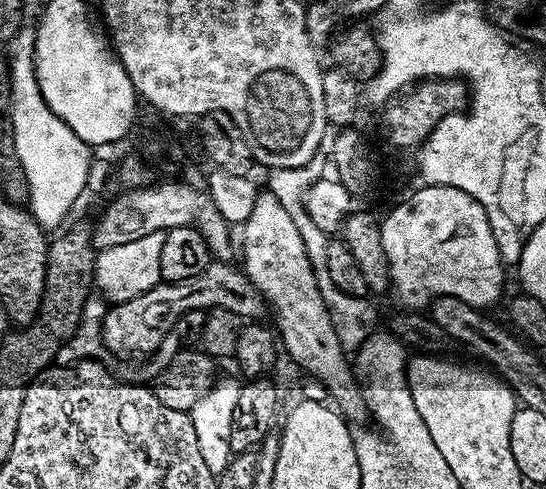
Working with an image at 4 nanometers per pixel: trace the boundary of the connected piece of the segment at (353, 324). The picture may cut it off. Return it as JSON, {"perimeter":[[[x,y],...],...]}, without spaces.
{"perimeter":[[[309,166],[304,168],[272,169],[268,173],[269,184],[267,184],[267,188],[279,200],[280,204],[285,207],[288,214],[291,215],[291,220],[295,223],[295,228],[299,232],[300,237],[303,238],[304,248],[308,254],[308,261],[311,262],[313,273],[316,276],[317,288],[320,290],[321,297],[325,300],[326,307],[329,308],[336,318],[336,334],[339,338],[340,349],[343,350],[346,356],[353,356],[360,353],[367,338],[376,331],[378,327],[377,312],[370,306],[370,301],[339,291],[331,279],[331,274],[328,273],[327,266],[330,264],[330,237],[315,222],[311,222],[310,214],[303,203],[304,195],[317,178],[316,173],[312,172],[313,170]]]}

